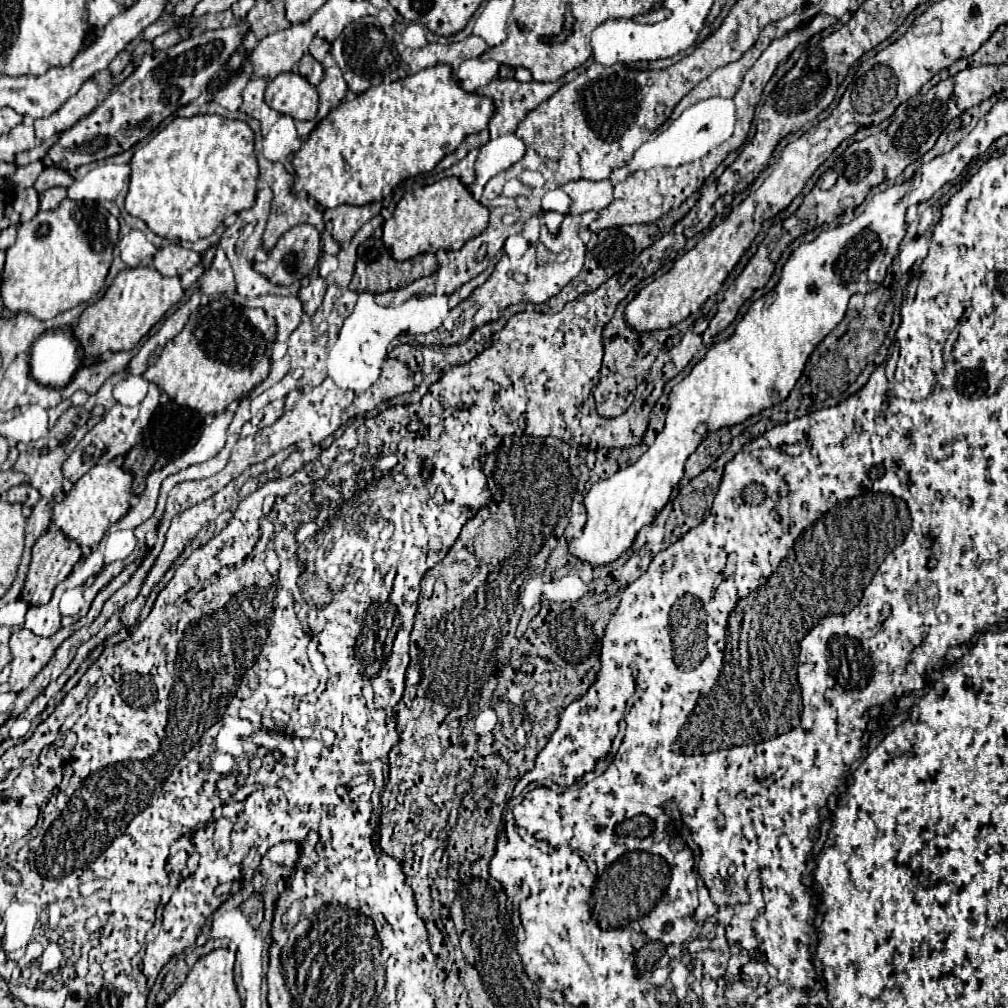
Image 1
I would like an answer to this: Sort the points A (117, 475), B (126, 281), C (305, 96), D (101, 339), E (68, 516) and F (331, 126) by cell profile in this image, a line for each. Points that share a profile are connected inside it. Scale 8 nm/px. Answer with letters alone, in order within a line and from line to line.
A E
B D
C
F

